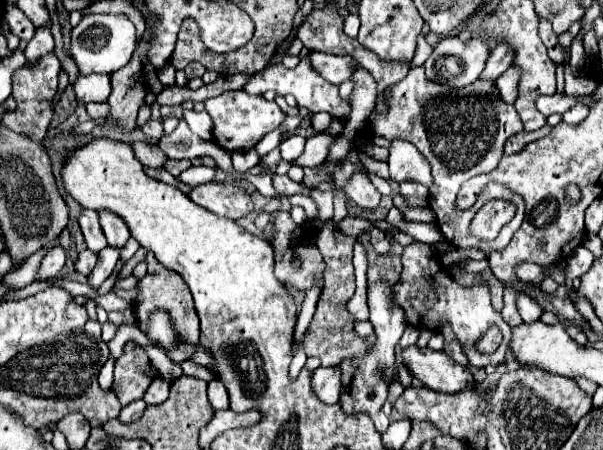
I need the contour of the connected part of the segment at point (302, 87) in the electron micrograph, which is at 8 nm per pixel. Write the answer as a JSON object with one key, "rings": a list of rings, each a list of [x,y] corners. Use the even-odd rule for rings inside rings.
{"rings":[[[304,57],[296,69],[286,69],[284,65],[276,65],[276,67],[266,67],[264,71],[256,73],[254,79],[250,79],[244,85],[244,91],[250,95],[264,95],[268,89],[276,91],[278,95],[294,95],[298,107],[306,107],[312,113],[320,113],[326,111],[332,117],[346,117],[348,115],[348,101],[342,101],[338,95],[338,87],[328,83],[326,79],[322,79],[320,75],[316,75],[316,71],[312,71],[308,57]]]}

